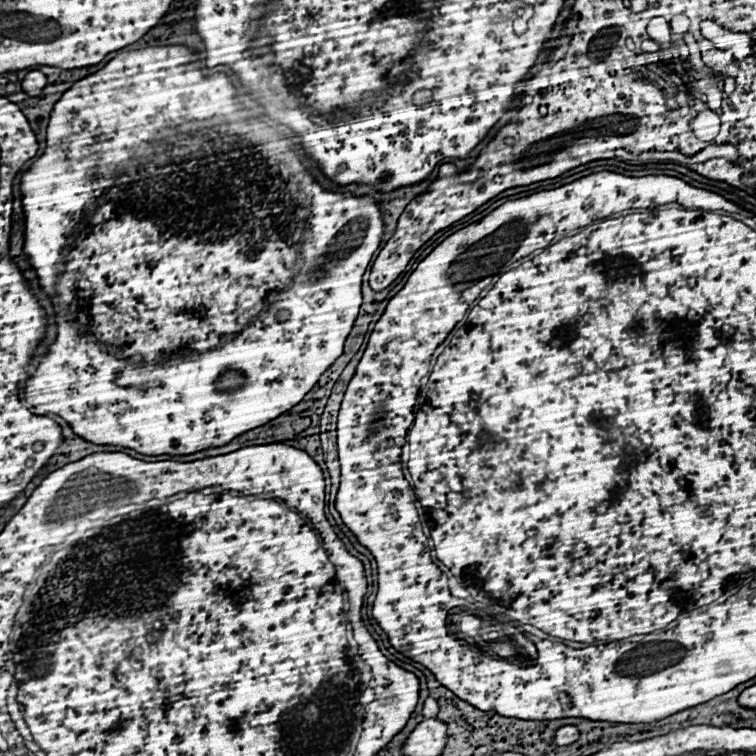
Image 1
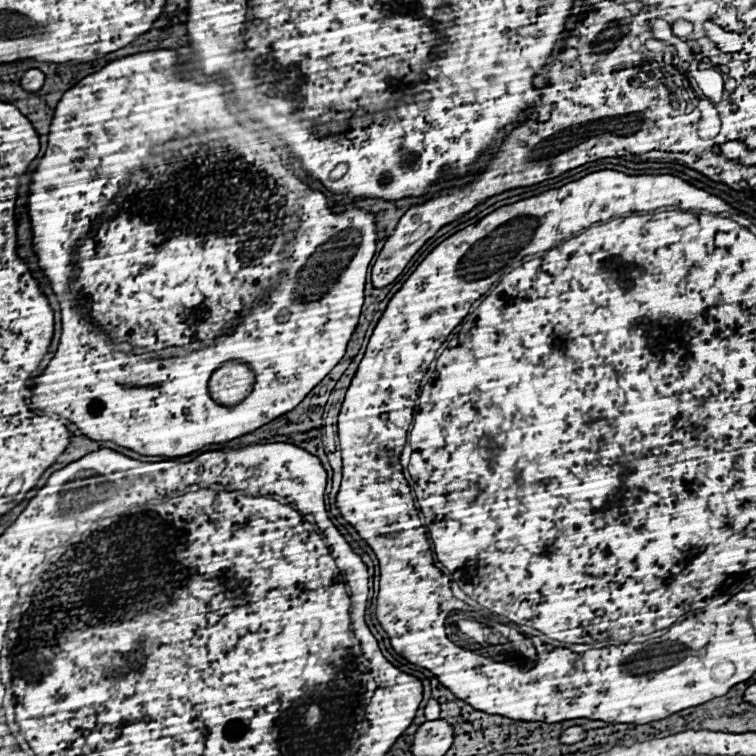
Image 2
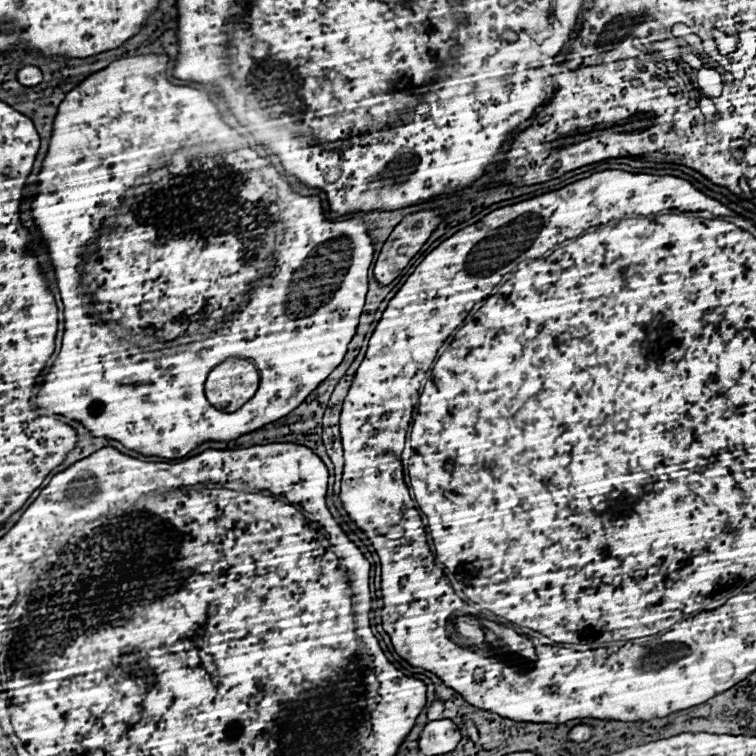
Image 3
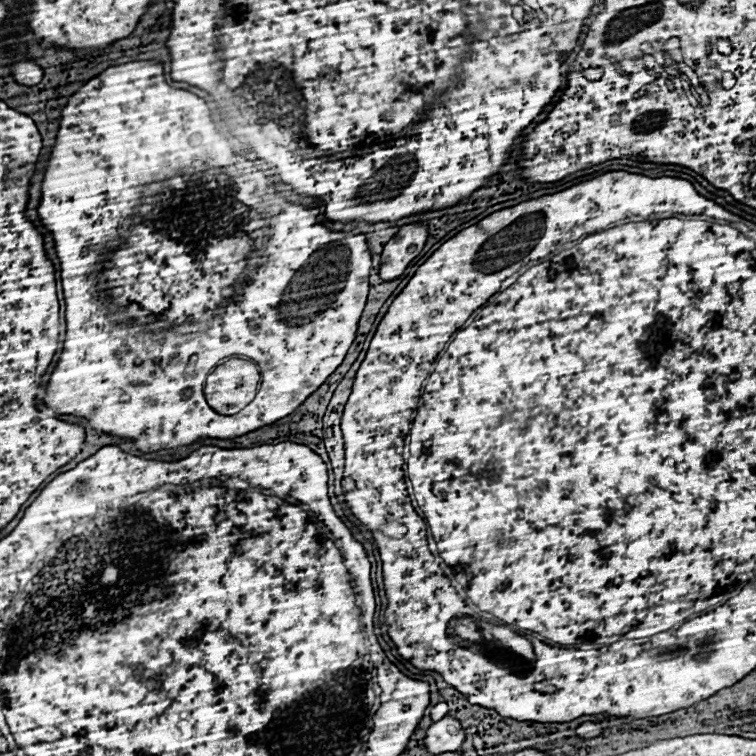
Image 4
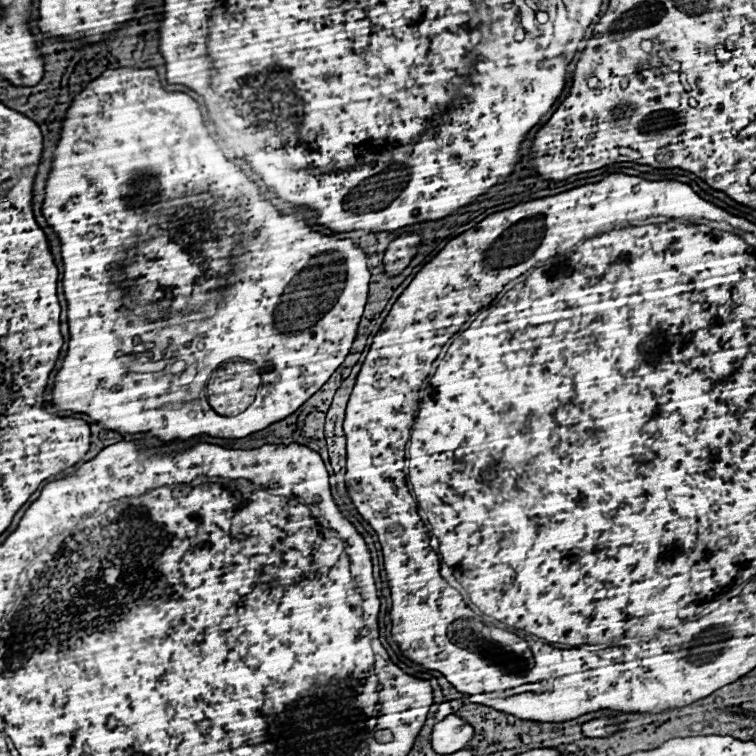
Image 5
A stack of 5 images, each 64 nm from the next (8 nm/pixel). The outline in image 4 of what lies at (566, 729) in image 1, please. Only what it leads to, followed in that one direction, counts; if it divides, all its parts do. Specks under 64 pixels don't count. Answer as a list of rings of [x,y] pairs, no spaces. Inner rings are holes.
[[[584,722],[576,728],[576,732],[580,738],[594,738],[594,736],[600,736],[604,732],[604,728],[600,722]]]

